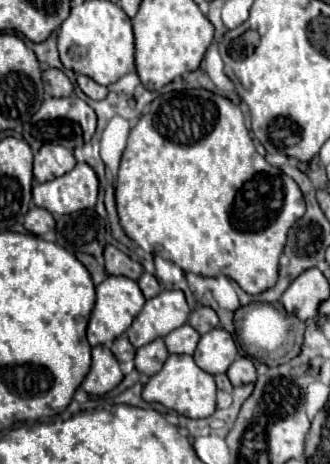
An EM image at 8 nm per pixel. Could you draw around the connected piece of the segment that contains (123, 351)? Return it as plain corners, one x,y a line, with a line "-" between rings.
120,336
118,340
112,342
112,354
114,354
120,362
128,362
128,360
134,360
136,348
130,344
130,340
128,340
126,336

